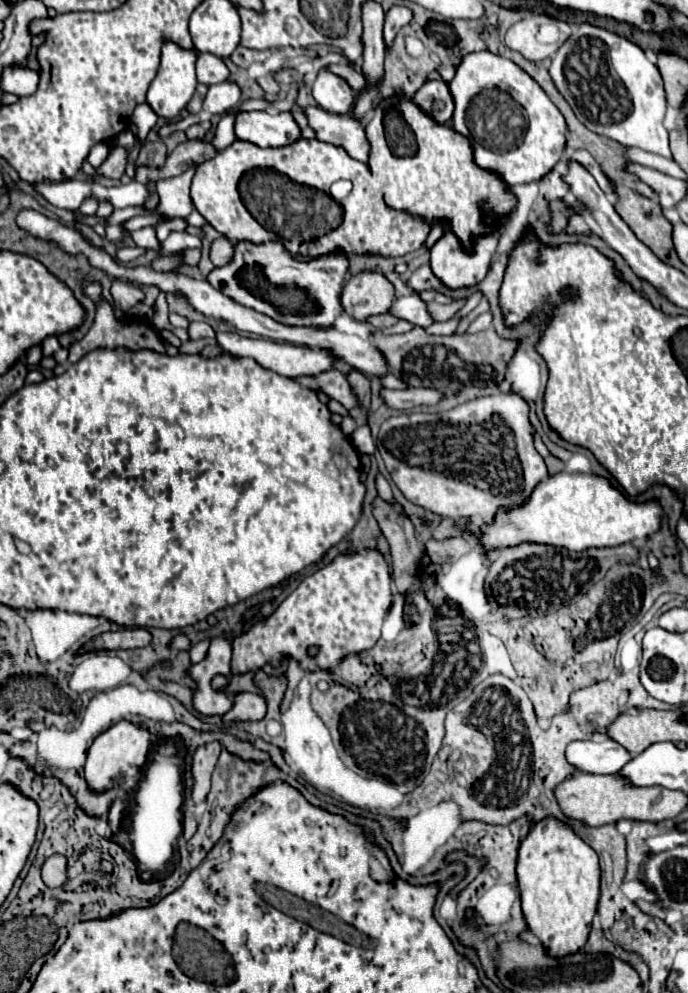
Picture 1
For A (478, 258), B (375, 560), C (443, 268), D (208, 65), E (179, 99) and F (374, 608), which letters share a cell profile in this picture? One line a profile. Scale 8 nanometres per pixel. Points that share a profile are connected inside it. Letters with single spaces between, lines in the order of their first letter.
A C
B F
D
E

